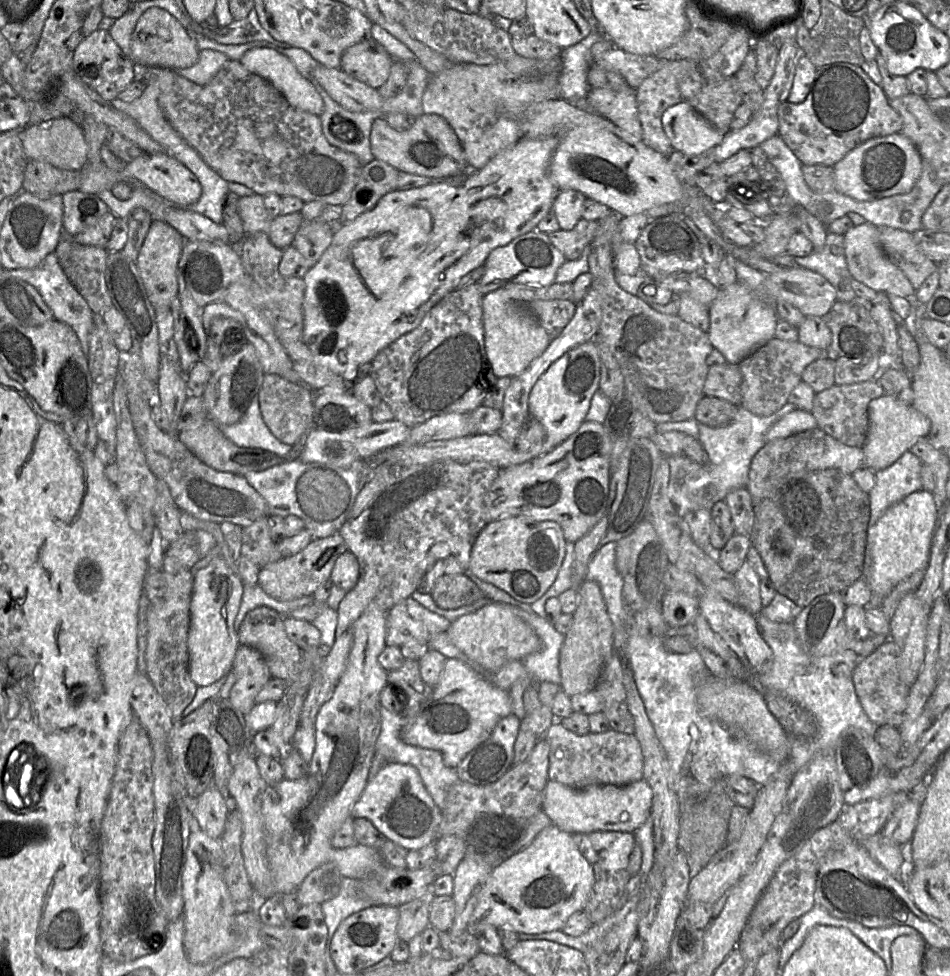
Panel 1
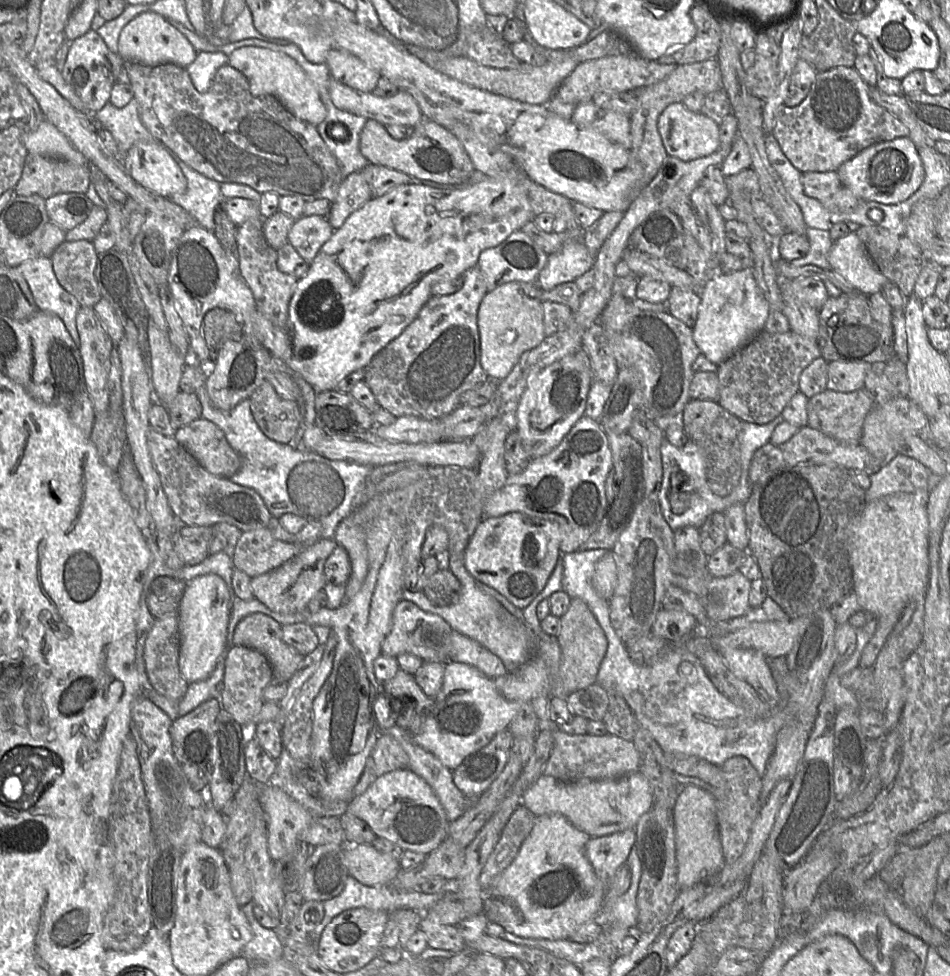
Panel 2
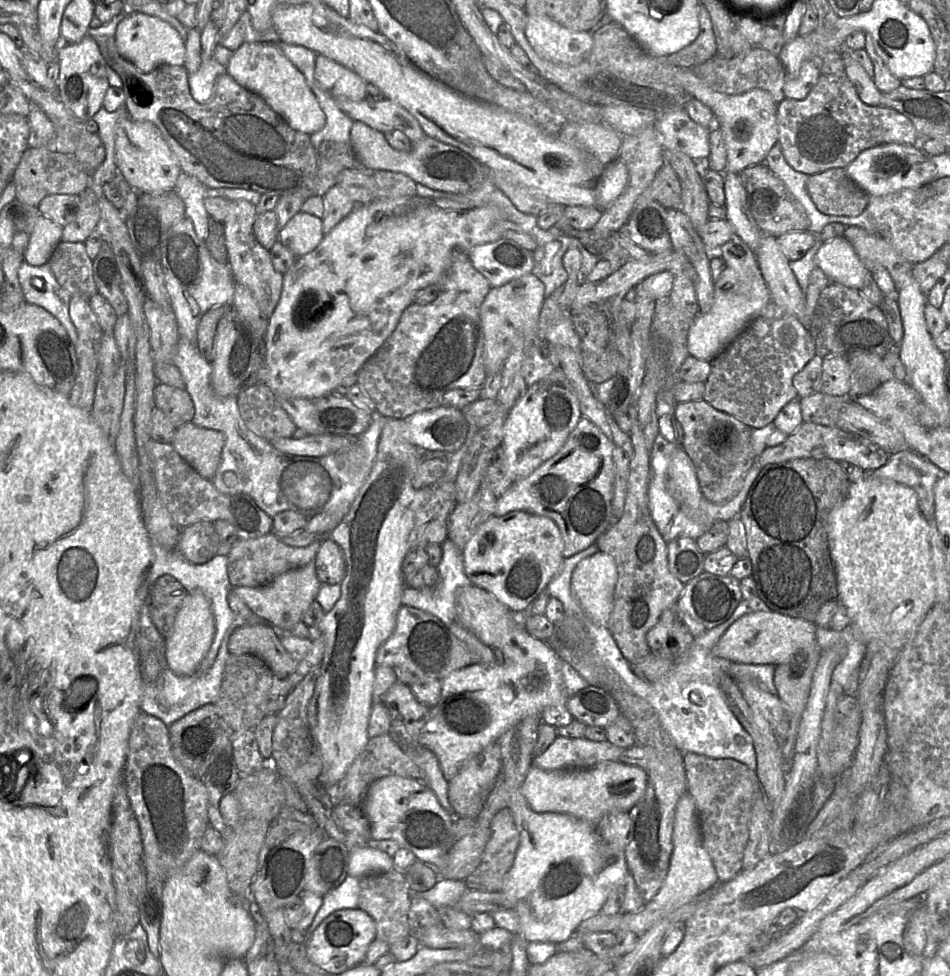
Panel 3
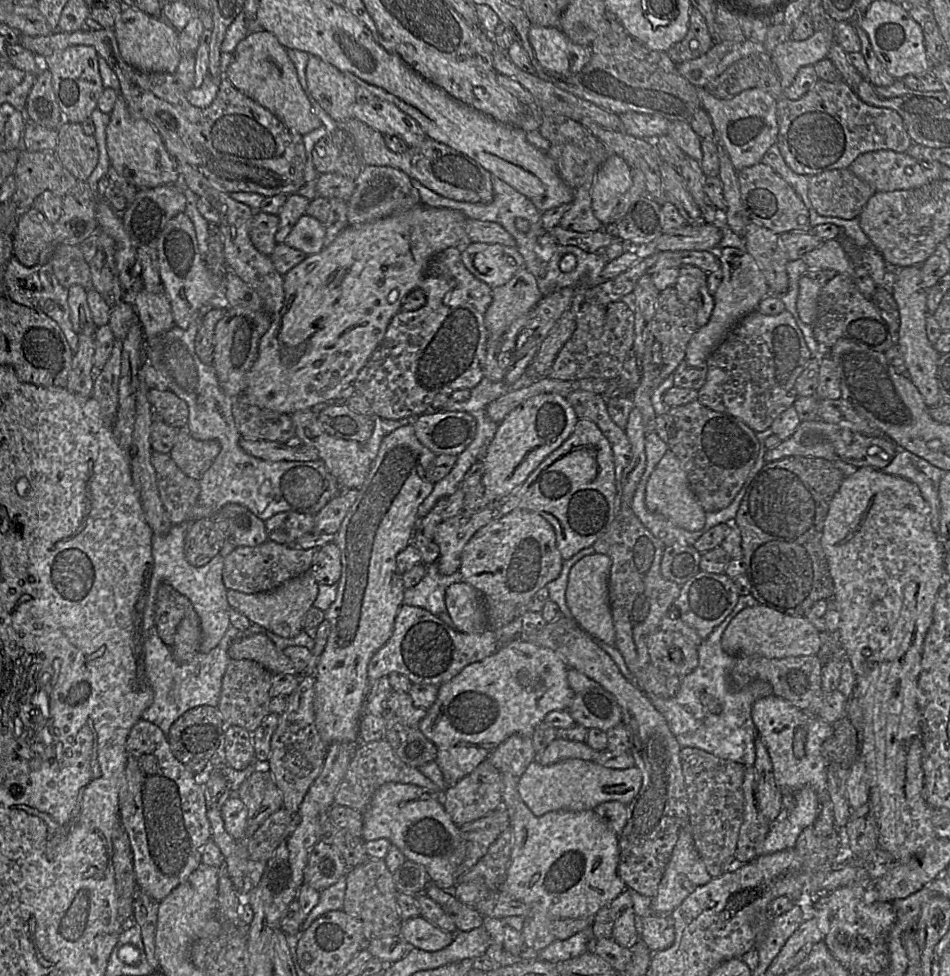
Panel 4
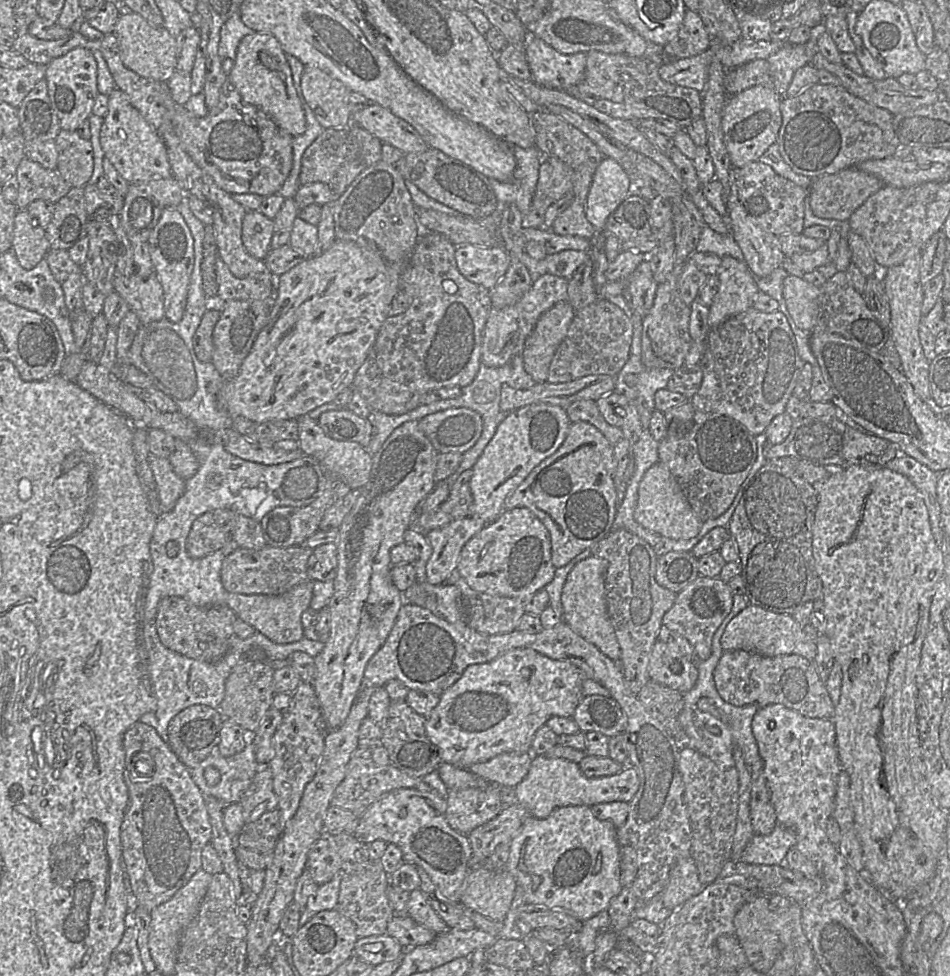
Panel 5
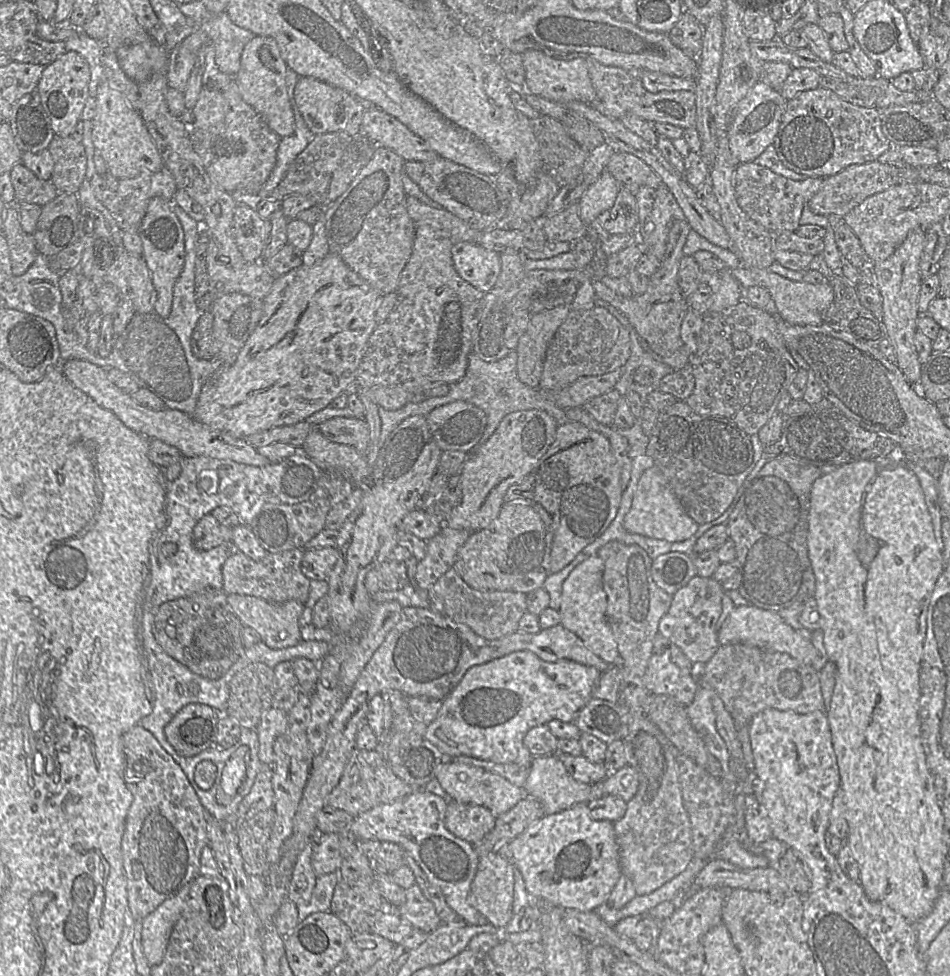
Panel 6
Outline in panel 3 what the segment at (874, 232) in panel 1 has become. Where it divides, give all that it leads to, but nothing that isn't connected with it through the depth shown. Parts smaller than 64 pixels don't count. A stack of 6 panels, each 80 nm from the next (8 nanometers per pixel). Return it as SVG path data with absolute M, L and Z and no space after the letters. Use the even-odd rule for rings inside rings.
M843 236L823 243L815 255L815 264L831 282L857 290L872 277L872 272L863 264L853 246Z

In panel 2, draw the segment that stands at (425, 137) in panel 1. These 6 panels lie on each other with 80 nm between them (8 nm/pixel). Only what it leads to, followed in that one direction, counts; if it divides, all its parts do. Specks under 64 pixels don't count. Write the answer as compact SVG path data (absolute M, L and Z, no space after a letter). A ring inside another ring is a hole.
M424 118L416 125L413 133L403 140L394 139L383 124L368 120L360 133L359 147L369 164L394 169L445 187L465 185L470 182L475 171L459 139L442 125Z

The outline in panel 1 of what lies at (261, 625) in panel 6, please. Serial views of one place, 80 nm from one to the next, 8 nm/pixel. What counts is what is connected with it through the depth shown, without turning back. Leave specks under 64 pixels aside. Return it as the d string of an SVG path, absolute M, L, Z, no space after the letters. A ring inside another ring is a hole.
M338 533L313 540L299 553L261 568L257 584L268 595L278 600L288 601L303 596L312 596L322 583L329 580L338 556L346 551L348 549L345 541Z

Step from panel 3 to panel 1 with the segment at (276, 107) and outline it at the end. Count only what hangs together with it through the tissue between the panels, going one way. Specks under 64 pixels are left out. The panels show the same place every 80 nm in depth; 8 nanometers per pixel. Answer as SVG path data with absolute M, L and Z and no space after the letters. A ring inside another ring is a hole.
M261 47L246 51L239 61L247 70L269 81L294 108L322 114L324 103L315 86L299 73L287 56Z

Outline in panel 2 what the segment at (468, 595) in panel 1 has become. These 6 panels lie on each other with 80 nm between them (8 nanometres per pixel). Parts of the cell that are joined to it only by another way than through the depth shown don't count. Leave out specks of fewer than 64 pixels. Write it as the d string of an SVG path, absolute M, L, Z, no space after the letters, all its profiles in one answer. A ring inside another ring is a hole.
M439 569L424 581L421 590L435 605L443 607L456 604L461 596L462 585L449 570Z

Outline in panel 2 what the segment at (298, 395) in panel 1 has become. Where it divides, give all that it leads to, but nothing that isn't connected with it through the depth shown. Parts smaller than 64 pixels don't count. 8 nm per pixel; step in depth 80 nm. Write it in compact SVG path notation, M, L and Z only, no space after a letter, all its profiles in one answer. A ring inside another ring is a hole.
M267 380L255 389L249 400L251 413L260 430L275 442L291 444L302 426L300 406L280 397Z

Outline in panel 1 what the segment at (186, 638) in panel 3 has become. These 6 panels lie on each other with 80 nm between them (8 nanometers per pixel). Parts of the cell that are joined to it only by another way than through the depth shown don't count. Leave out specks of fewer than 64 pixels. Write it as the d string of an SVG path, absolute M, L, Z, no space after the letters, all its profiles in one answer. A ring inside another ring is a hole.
M220 557L195 572L193 578L188 633L189 673L193 682L201 687L213 684L231 671L235 653L240 646L234 621L244 588L234 566Z

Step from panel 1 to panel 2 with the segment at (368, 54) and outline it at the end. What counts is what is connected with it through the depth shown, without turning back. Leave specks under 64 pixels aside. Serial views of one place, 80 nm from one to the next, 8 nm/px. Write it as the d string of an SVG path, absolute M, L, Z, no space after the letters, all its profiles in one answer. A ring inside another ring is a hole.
M331 49L325 64L329 69L330 78L360 92L372 92L381 78L378 71L342 49Z

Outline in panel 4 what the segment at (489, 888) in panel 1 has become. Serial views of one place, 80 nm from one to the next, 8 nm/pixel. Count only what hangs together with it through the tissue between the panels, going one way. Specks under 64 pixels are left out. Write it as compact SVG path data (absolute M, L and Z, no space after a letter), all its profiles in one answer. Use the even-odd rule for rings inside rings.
M511 772L501 773L502 808L510 819L513 842L506 877L499 891L529 907L521 934L525 946L540 952L556 940L551 933L552 924L562 919L593 919L603 906L624 892L626 885L618 874L619 836L609 825L594 810L557 810L535 816L520 797L520 778Z

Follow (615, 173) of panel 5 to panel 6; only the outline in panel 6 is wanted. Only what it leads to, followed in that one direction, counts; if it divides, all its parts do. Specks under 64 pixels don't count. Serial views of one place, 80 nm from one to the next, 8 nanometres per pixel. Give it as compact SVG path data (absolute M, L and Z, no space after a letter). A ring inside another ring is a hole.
M605 170L578 201L579 216L583 223L589 225L598 219L601 213L612 208L621 187L622 185Z

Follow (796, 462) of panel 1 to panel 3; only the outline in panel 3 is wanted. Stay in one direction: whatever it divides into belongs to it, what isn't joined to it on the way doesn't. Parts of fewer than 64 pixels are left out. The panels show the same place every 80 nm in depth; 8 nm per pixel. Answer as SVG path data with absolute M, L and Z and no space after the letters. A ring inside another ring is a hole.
M803 423L780 445L766 447L758 457L758 463L763 468L767 465L793 459L831 459L837 462L853 464L861 468L865 473L869 474L885 465L891 456L892 454L881 446L865 440L857 434L851 434L836 427L827 427L814 423Z

